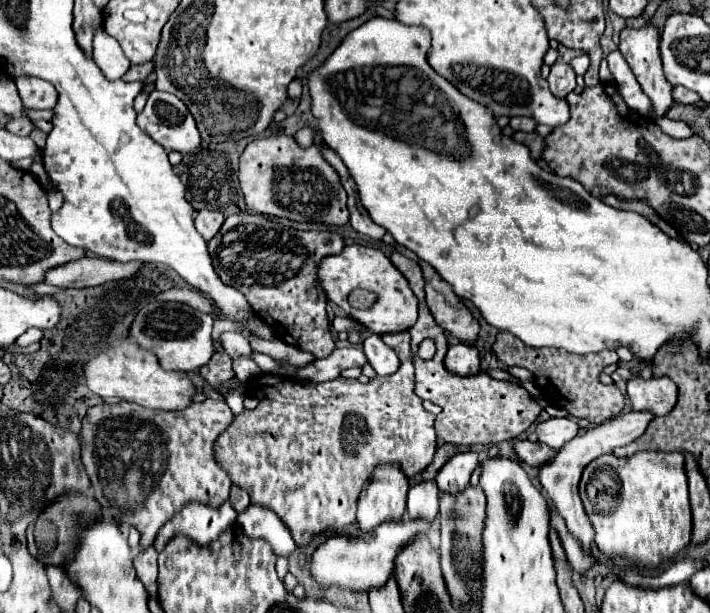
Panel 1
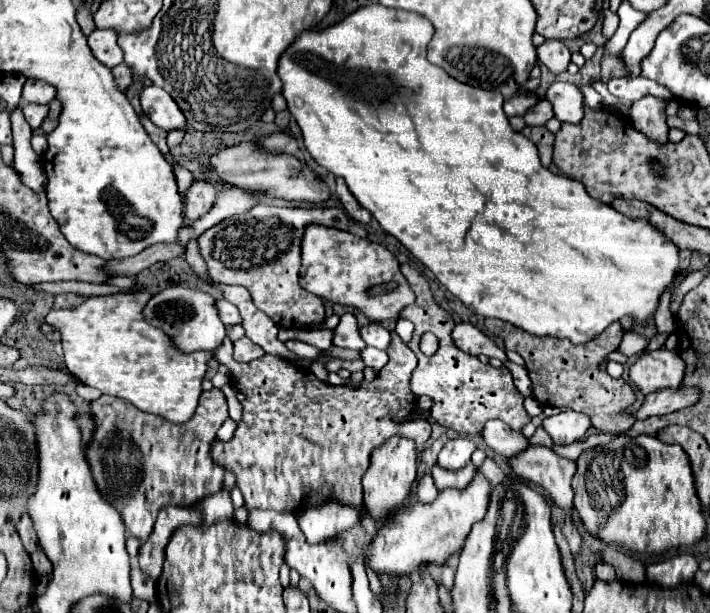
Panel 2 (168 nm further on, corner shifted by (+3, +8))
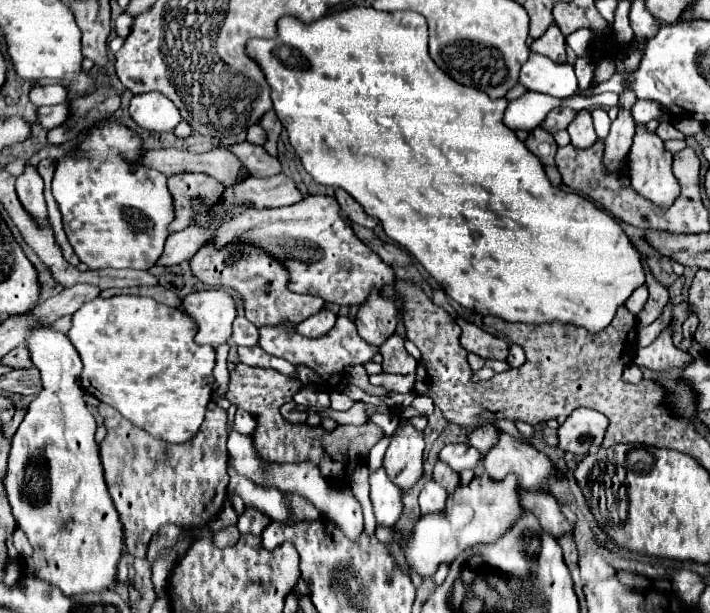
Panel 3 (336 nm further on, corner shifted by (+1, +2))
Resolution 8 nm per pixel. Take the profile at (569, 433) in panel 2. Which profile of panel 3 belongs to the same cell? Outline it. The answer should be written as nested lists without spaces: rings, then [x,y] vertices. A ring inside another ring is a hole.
[[[580,407],[578,411],[572,411],[570,417],[560,425],[558,447],[574,455],[586,455],[592,445],[600,447],[606,429],[608,419],[602,413],[588,407]]]

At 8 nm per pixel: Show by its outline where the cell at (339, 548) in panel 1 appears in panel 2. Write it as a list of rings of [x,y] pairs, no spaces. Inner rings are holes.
[[[476,475],[476,479],[464,491],[444,489],[430,505],[416,501],[410,507],[398,509],[382,523],[370,545],[362,549],[364,567],[370,567],[376,575],[400,577],[416,573],[422,563],[444,563],[450,555],[460,551],[466,535],[470,533],[470,527],[486,515],[488,495],[488,479]]]

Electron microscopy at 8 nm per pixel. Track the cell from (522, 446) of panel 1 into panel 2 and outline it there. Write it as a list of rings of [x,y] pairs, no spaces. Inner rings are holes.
[[[488,421],[482,437],[496,453],[504,457],[512,457],[516,455],[516,451],[524,451],[524,447],[530,447],[530,441],[520,431],[512,431],[504,421]]]

